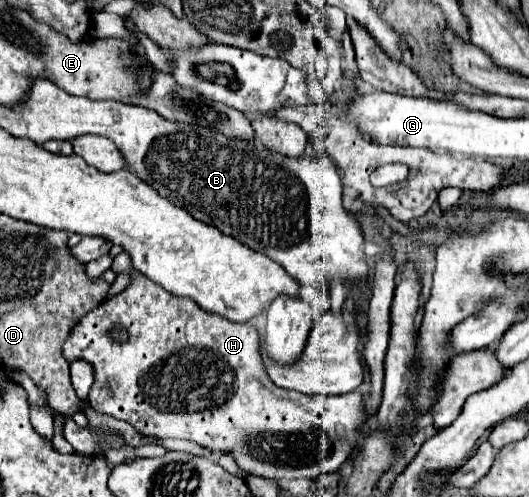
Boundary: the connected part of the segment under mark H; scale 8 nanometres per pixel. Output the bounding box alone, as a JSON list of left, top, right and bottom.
[63,274,365,480]

